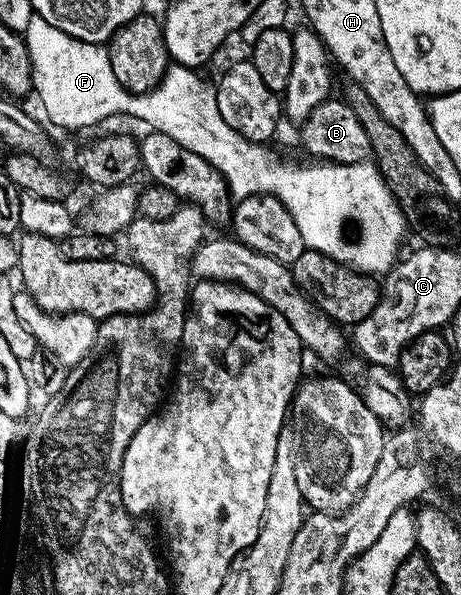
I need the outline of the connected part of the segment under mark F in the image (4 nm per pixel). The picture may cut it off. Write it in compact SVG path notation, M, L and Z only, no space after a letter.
M34 16L30 20L30 24L22 32L24 43L28 46L28 55L32 61L32 84L34 87L35 97L40 97L40 106L44 109L44 114L56 126L61 126L64 130L80 130L83 126L96 126L99 122L104 122L107 118L112 118L115 114L129 114L132 118L137 118L140 122L145 122L148 128L151 128L155 133L165 134L174 140L178 140L178 144L182 144L182 148L190 148L190 152L198 152L198 156L202 156L202 160L206 160L223 176L225 182L233 199L239 200L242 198L249 198L255 194L272 194L276 199L283 204L290 212L290 216L296 224L298 230L302 232L302 240L305 247L310 250L317 250L326 256L330 256L335 262L340 263L341 266L350 266L353 270L360 271L361 274L369 276L383 276L396 265L398 255L401 253L400 241L404 238L404 229L406 223L404 221L404 214L400 211L399 204L396 203L396 198L392 194L391 188L384 183L384 177L376 169L371 161L365 160L362 162L346 162L343 164L314 164L318 166L299 166L296 162L283 162L278 155L272 150L267 150L267 145L259 142L251 142L246 140L238 132L234 132L234 128L230 128L230 124L226 124L226 120L222 120L222 116L218 112L218 100L216 99L216 92L213 83L210 81L203 82L199 78L197 71L192 68L185 68L179 64L169 65L168 69L164 72L164 77L161 78L158 85L149 90L146 94L133 94L124 87L118 80L118 76L114 76L114 68L110 64L110 56L107 49L99 42L83 42L77 38L71 38L66 32L62 32L58 28L54 28L54 24L50 24L42 17Z

